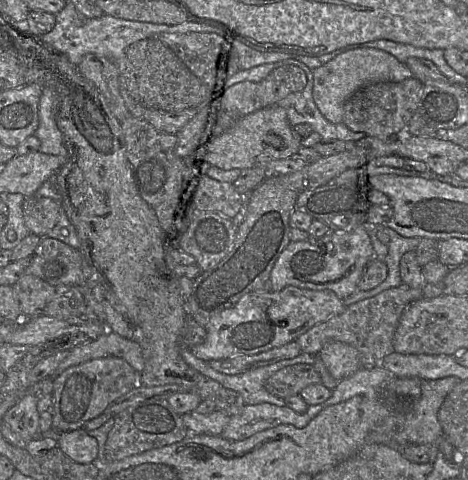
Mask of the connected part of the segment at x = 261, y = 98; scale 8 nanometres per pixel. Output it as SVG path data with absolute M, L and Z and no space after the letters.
M288 58L285 62L275 62L275 70L271 71L266 77L254 82L243 82L235 85L214 99L188 121L176 133L176 154L186 162L190 161L197 148L222 136L248 114L269 106L284 108L292 127L303 123L310 125L313 132L320 135L321 142L340 140L355 143L366 137L363 133L351 131L343 123L333 124L322 115L313 99L313 83L313 70L303 62L293 58Z

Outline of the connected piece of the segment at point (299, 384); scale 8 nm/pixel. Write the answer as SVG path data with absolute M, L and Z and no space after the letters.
M296 364L271 375L265 382L265 388L270 394L287 399L300 395L305 387L321 381L321 376L313 365Z

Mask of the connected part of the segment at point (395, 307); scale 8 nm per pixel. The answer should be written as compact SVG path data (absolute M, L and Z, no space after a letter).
M402 283L399 287L384 290L372 298L346 306L341 314L314 326L296 341L302 353L311 355L318 355L324 344L329 341L343 342L358 350L361 368L380 367L382 360L394 352L394 334L403 311L409 304L421 298L422 289L411 288Z

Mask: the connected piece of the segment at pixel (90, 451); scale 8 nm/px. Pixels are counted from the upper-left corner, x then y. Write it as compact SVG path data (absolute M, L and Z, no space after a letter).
M83 428L59 434L58 448L76 463L92 464L98 458L98 442Z

